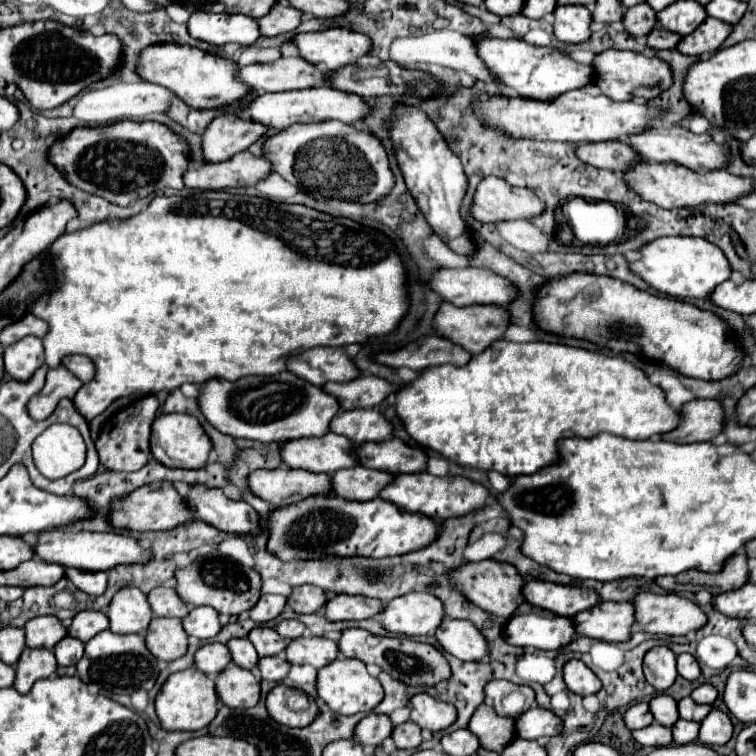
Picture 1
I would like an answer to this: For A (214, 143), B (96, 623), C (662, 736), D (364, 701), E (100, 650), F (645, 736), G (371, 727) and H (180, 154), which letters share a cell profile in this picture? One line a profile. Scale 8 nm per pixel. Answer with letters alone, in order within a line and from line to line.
A
B
C F
D
E
G
H

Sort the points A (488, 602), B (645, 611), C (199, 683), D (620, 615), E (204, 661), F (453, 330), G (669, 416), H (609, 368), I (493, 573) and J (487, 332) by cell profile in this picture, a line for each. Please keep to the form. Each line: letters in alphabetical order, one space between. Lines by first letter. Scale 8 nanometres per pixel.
A I
B
C
D
E
F J
G H

